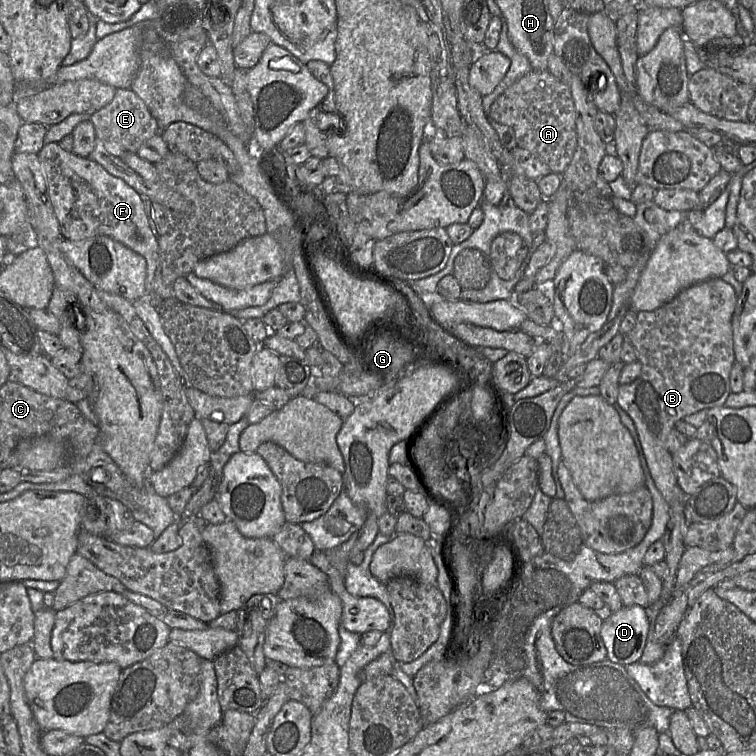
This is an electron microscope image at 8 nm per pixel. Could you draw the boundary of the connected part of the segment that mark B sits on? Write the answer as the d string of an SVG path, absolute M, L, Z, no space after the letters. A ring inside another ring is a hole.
M712 278L692 284L691 286L681 290L670 302L657 308L656 310L638 312L635 326L626 334L627 339L631 342L636 351L637 361L641 363L642 367L641 373L636 380L630 384L619 386L617 402L615 405L618 405L632 419L649 473L655 483L656 488L659 490L669 506L671 506L671 504L681 504L682 506L686 506L689 499L689 495L683 492L676 481L677 478L673 468L673 457L666 447L666 439L669 433L673 428L675 428L676 423L687 415L699 412L701 410L707 410L709 408L725 406L728 396L732 393L729 378L731 369L736 362L733 344L732 316L735 311L737 299L738 294L736 293L733 286L725 282L722 278Z

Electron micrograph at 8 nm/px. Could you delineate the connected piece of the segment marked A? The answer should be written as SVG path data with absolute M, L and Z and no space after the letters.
M547 70L531 71L507 88L492 104L490 117L514 130L517 147L542 160L551 172L561 175L571 162L577 147L576 111L570 87Z

